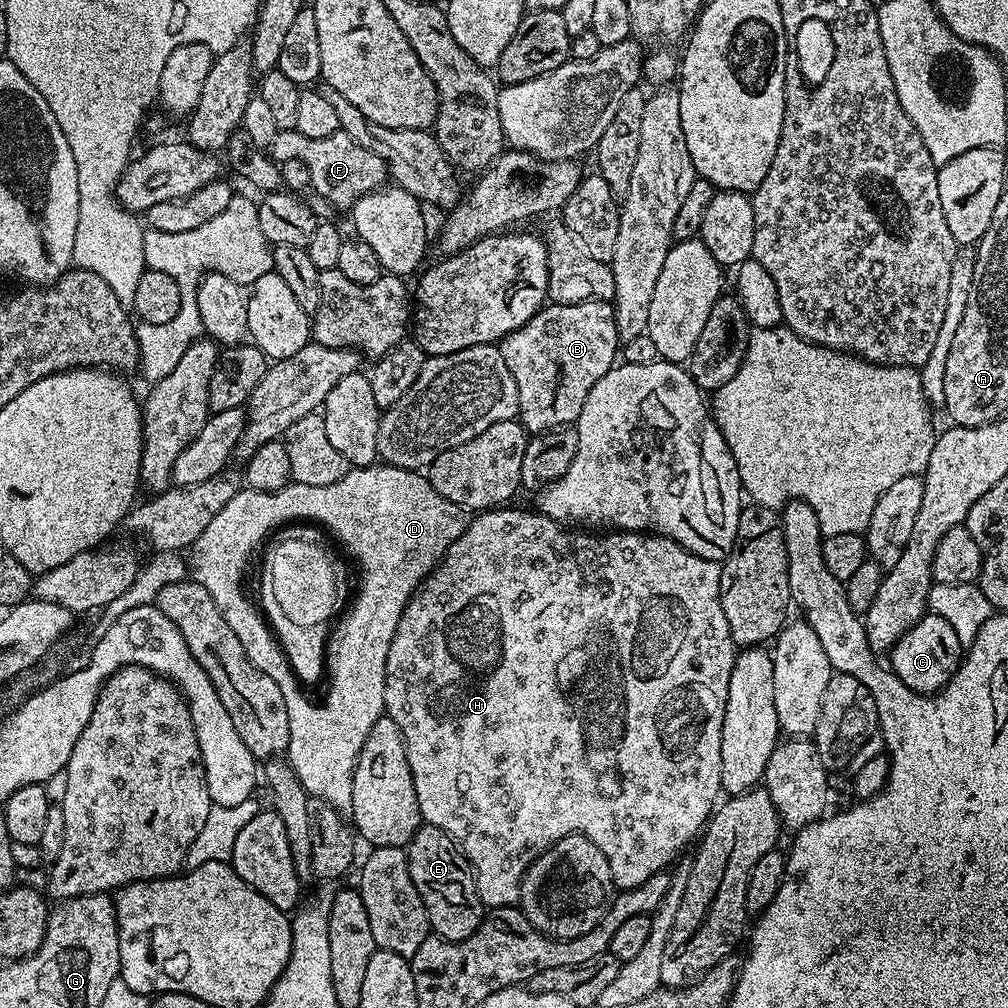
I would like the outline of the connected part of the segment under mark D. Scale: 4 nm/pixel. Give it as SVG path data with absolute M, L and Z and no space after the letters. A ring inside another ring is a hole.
M377 462L365 468L349 467L348 473L346 473L341 480L334 482L330 486L306 486L305 484L290 482L285 488L279 488L277 492L238 491L234 494L234 498L230 498L230 502L226 502L226 506L222 506L222 510L218 510L218 514L214 514L214 518L210 518L210 526L206 526L206 530L202 530L200 537L193 542L190 549L190 555L192 555L191 579L195 580L197 584L201 584L206 590L206 594L210 594L210 598L214 600L214 606L218 606L222 618L226 618L226 623L230 626L230 630L234 630L234 634L238 634L238 642L242 642L242 650L246 650L250 662L254 666L258 666L258 670L262 670L262 674L274 678L274 682L278 682L278 690L282 690L282 698L286 698L286 714L290 722L290 742L288 743L286 759L288 763L292 765L294 774L298 774L298 782L302 782L302 786L308 791L309 797L311 797L313 801L321 800L321 805L333 808L335 812L341 814L351 813L352 783L354 782L356 759L362 750L362 746L366 742L366 738L370 734L370 730L374 726L374 722L378 722L378 718L385 715L386 654L390 654L390 642L394 642L394 634L398 630L398 622L402 618L405 606L408 605L408 600L416 593L417 588L424 583L424 579L428 577L428 573L440 563L440 560L446 554L446 550L453 542L468 529L469 519L469 509L458 506L446 498L442 498L442 494L438 494L438 490L434 490L434 486L429 482L427 475L421 474L416 470L399 468L393 464ZM293 522L315 522L321 529L329 528L329 530L344 543L345 550L360 563L360 589L357 590L356 597L353 598L352 605L348 608L348 613L346 613L345 616L343 613L343 615L333 623L328 634L328 647L326 649L326 684L328 680L328 693L325 694L324 701L322 701L321 704L315 704L314 701L307 700L307 698L300 693L300 691L302 691L302 685L300 681L293 676L291 668L288 667L280 639L277 638L276 633L271 629L273 619L267 617L259 602L253 599L253 597L251 600L251 598L244 593L244 571L248 568L248 559L251 558L252 551L254 551L256 547L259 549L277 530L283 529Z

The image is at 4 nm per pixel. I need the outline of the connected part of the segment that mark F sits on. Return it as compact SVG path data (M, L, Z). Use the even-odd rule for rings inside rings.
M282 130L270 142L267 155L277 164L290 162L290 158L299 158L310 169L311 191L317 196L326 198L333 209L351 209L366 194L385 187L389 179L388 168L378 154L366 150L366 146L358 146L354 138L339 131L330 134L330 138L306 138L306 134L298 134L295 130Z

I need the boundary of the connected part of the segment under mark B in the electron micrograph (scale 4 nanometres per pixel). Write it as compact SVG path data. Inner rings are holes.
M587 300L577 304L545 303L543 308L518 330L499 341L502 362L514 374L518 386L518 419L530 434L551 428L575 425L586 406L586 394L618 360L620 335L616 332L616 314L606 300Z

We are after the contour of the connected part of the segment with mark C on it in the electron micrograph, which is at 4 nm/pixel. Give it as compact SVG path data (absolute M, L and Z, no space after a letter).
M925 614L918 623L910 626L902 638L898 638L896 645L890 650L890 667L910 690L931 694L950 682L950 678L956 673L962 659L962 642L958 634L954 634L954 626L946 622L946 618Z

